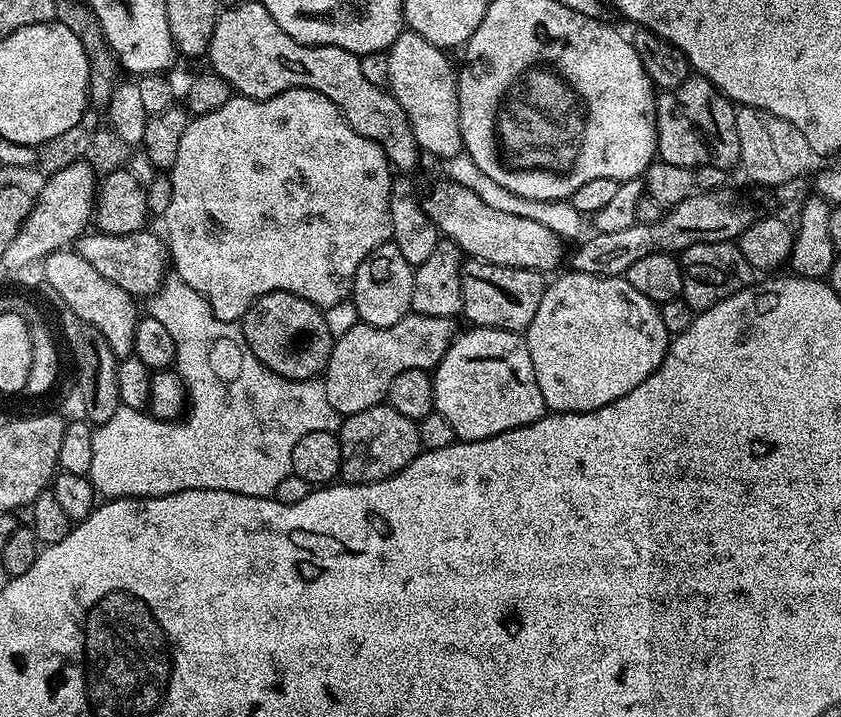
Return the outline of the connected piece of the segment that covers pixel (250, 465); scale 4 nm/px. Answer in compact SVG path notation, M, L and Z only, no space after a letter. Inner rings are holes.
M178 278L165 279L160 287L147 297L146 303L148 303L147 315L158 318L158 322L162 322L162 326L166 326L166 330L170 330L170 338L174 338L174 346L176 347L175 371L179 372L185 384L194 386L190 392L190 407L187 409L182 422L154 420L147 414L141 415L141 420L128 420L129 413L121 410L114 414L114 418L110 418L105 424L99 425L92 434L94 450L90 454L90 470L87 474L88 479L92 482L92 487L104 498L165 496L182 490L198 490L199 488L226 490L227 492L246 494L247 496L271 497L272 491L278 486L278 482L282 482L282 478L286 478L292 471L291 451L294 450L295 443L300 438L306 438L311 431L335 433L342 423L341 417L336 415L334 406L330 406L330 402L326 402L326 390L323 383L316 382L316 384L312 384L311 379L287 380L279 376L277 372L269 370L265 364L258 362L258 358L254 358L254 354L244 337L241 325L231 320L217 320L211 306L202 298L202 294L190 290L190 286L186 286Z

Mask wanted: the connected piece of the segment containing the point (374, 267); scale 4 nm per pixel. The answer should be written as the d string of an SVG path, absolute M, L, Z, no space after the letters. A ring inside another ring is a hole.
M391 242L378 246L358 266L352 279L350 299L356 307L359 323L385 328L394 326L412 312L414 266L402 258L402 250Z

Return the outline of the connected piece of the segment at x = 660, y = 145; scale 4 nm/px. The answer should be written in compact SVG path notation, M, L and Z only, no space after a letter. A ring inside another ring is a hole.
M699 74L689 75L688 79L684 80L678 87L672 88L668 91L661 91L654 100L654 111L656 113L656 146L658 149L659 159L670 162L674 166L682 166L683 168L691 168L693 170L701 168L702 166L714 166L715 168L722 168L725 170L731 169L731 164L735 165L739 161L739 146L738 137L735 130L735 116L737 109L734 107L732 101L727 100L717 88L714 87L706 77Z

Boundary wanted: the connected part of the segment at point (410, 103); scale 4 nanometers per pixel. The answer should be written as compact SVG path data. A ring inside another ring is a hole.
M405 30L386 53L390 74L388 88L412 123L416 145L421 153L440 156L441 161L461 155L464 139L460 133L460 107L456 93L457 73L448 62L445 49L434 46L422 34Z

